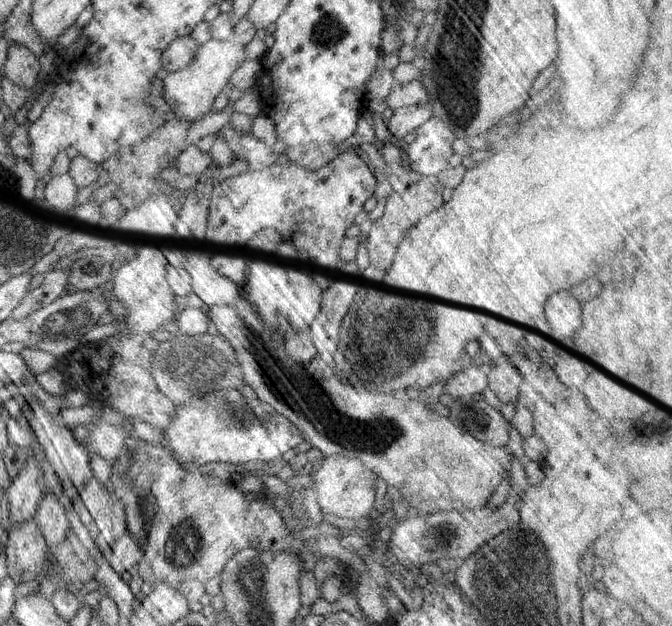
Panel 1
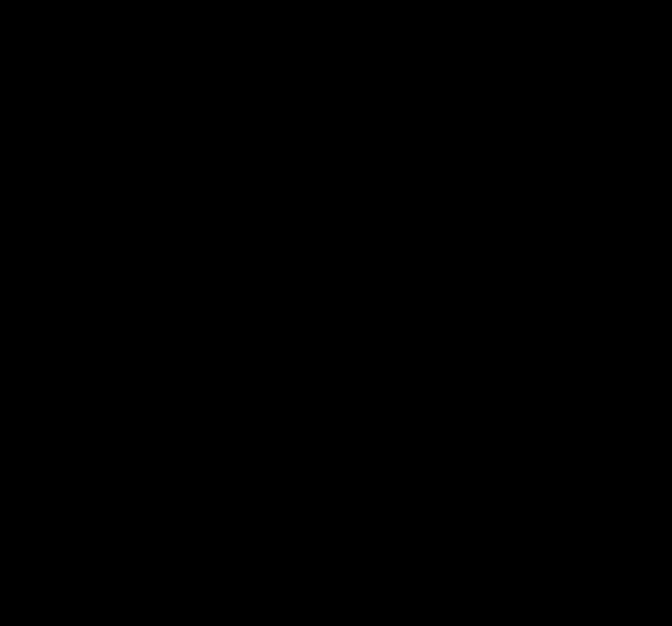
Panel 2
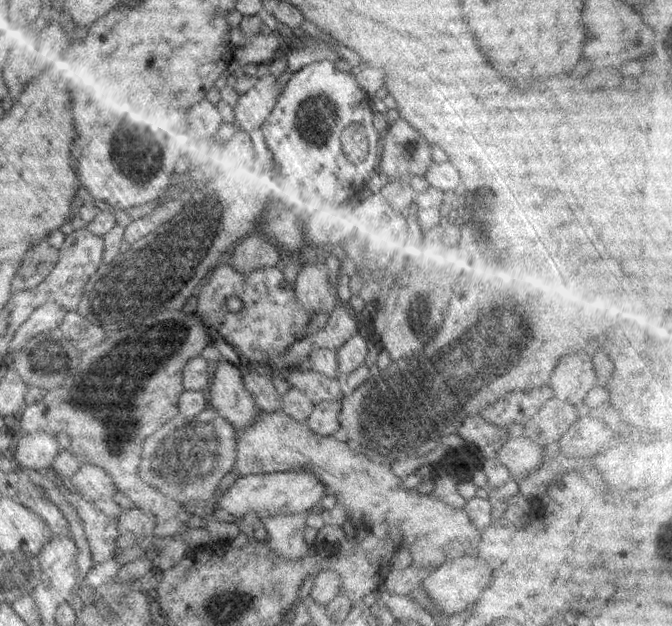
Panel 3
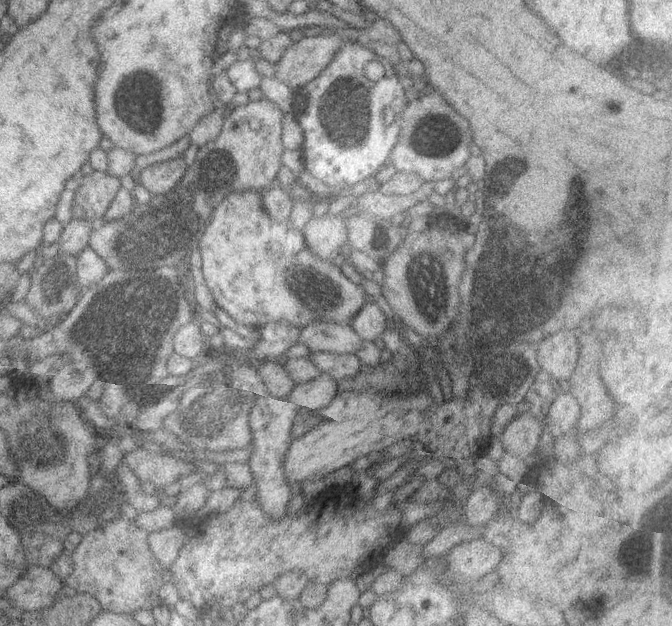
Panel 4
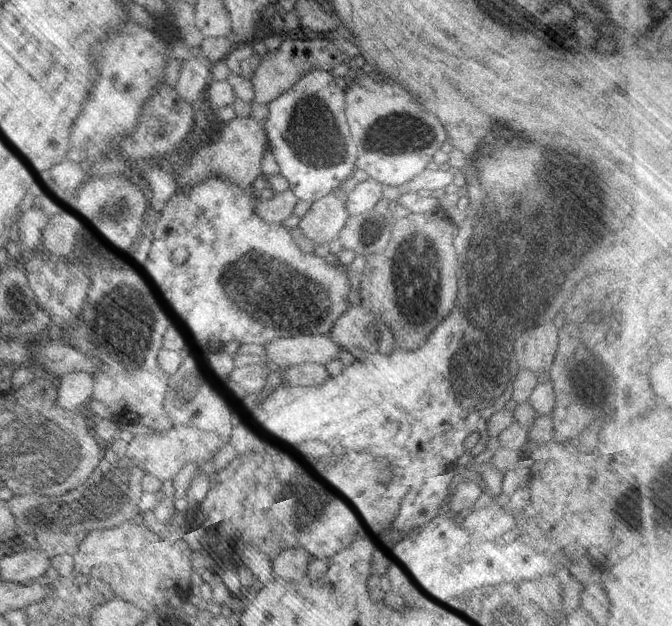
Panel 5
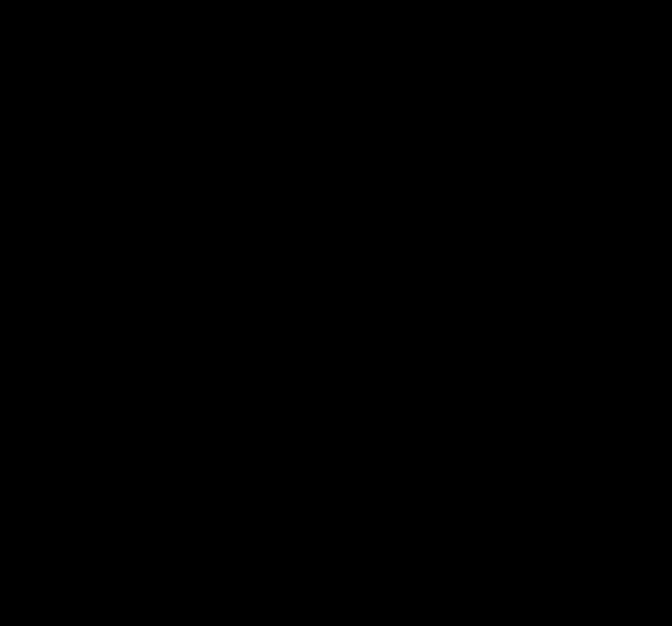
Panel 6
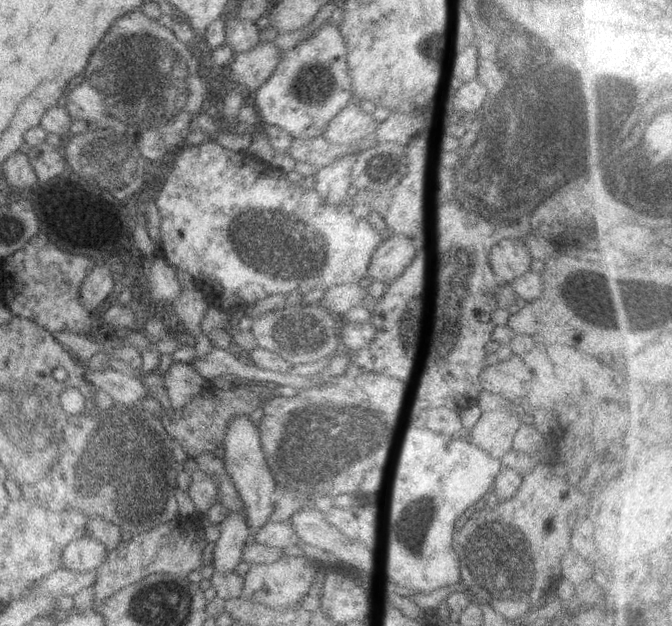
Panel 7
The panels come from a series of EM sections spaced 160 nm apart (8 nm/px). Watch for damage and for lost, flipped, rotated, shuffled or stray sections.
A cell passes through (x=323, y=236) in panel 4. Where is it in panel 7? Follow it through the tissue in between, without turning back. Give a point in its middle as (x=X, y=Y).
(x=350, y=125)

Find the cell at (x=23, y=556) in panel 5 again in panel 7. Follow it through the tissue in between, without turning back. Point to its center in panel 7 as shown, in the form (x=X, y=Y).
(x=86, y=555)

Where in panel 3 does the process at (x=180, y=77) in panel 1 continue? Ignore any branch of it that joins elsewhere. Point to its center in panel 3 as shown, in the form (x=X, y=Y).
(x=255, y=106)

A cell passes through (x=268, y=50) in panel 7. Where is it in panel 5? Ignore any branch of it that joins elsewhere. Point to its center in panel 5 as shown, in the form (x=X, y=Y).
(x=236, y=155)

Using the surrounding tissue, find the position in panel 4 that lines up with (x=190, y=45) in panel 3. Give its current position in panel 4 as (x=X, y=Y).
(x=211, y=1)

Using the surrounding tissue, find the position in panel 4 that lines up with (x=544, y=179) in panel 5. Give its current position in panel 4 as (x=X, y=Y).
(x=577, y=201)

